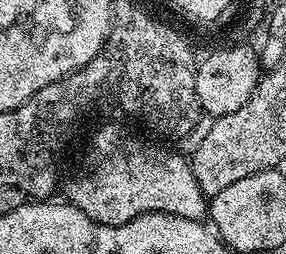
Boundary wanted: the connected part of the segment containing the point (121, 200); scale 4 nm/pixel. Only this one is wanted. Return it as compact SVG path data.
M110 127L100 128L90 147L90 164L83 175L76 176L67 185L65 202L80 209L80 213L88 213L92 221L113 227L124 225L144 213L168 213L205 220L208 196L202 192L200 185L196 185L190 159L178 151L169 151L166 148L169 146L146 139L121 135Z

